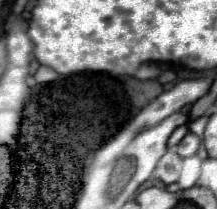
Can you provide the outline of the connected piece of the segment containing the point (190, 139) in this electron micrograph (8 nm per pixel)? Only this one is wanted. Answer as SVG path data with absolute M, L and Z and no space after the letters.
M187 132L185 134L185 138L179 142L179 146L177 146L177 154L179 156L193 156L195 152L197 152L197 148L199 148L199 144L201 144L201 140L193 134L193 132Z

